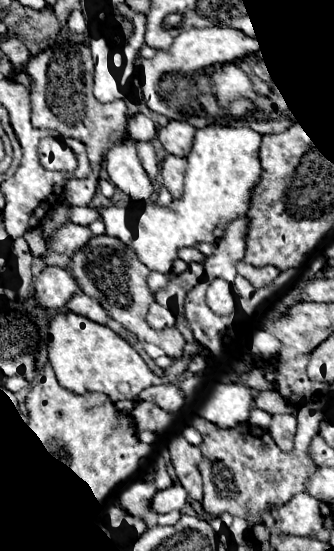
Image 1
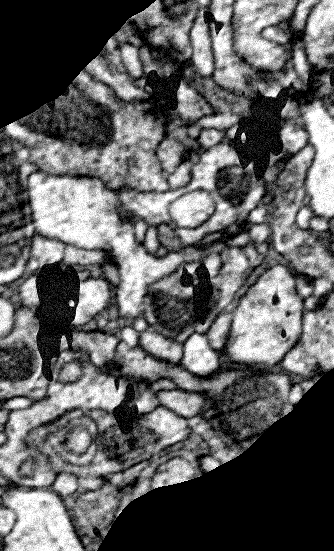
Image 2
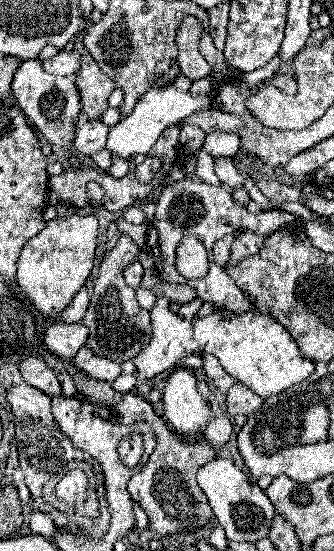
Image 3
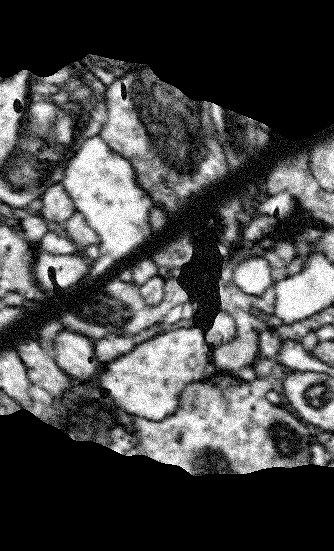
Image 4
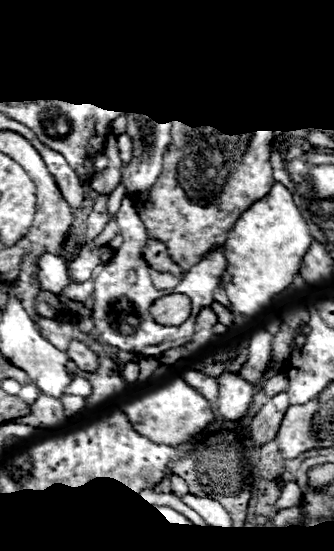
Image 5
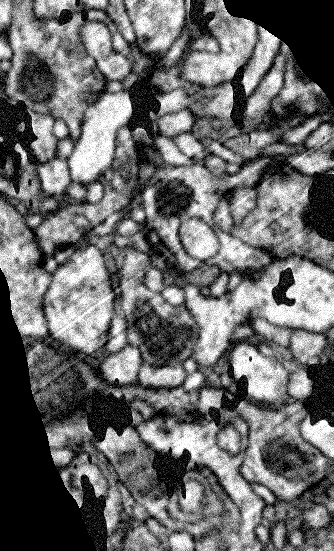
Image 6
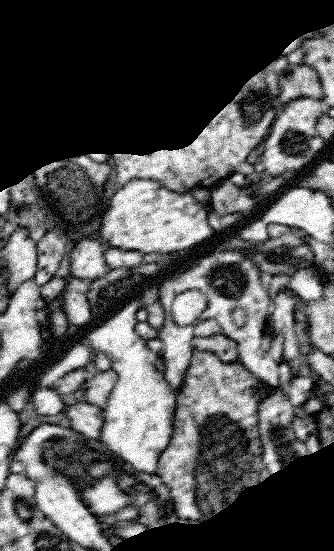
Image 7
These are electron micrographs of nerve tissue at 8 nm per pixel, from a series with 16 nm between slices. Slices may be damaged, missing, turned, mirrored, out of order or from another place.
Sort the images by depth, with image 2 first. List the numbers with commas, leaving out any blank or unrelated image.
2, 6, 3, 5, 7, 1, 4

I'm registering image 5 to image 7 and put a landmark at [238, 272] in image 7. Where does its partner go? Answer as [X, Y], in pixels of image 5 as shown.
[112, 320]

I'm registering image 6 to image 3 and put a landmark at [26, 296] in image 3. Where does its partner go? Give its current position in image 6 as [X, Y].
[67, 347]

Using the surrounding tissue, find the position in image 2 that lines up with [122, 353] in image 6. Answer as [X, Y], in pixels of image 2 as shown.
[205, 346]

